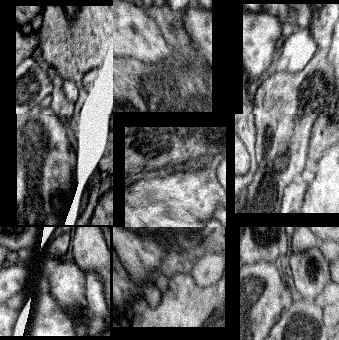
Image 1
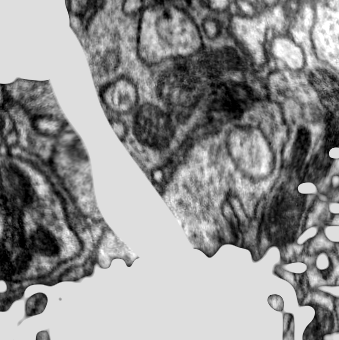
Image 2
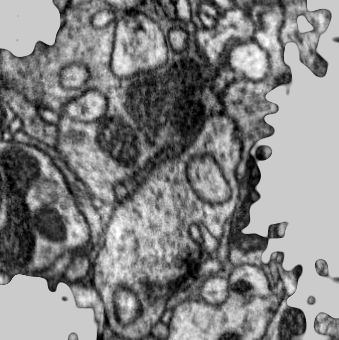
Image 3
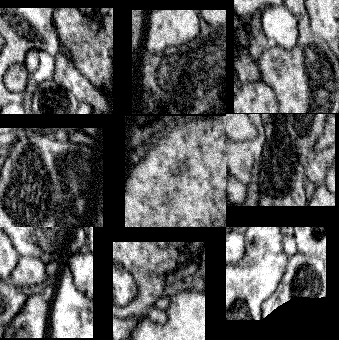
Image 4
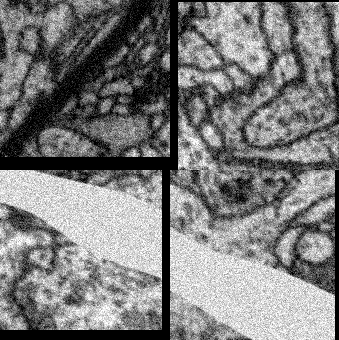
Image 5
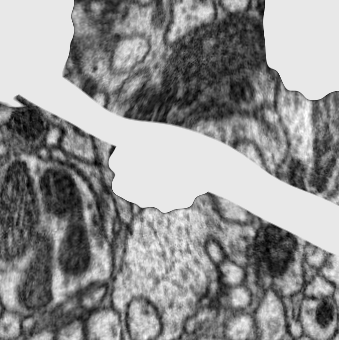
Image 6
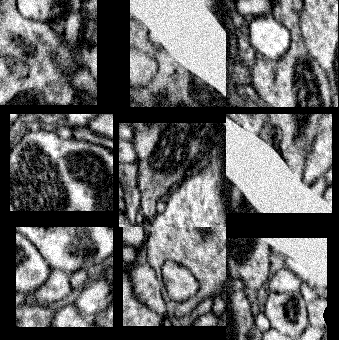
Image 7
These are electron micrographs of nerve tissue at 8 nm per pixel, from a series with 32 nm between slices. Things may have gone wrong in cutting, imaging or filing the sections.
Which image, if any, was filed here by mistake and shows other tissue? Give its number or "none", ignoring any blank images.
5

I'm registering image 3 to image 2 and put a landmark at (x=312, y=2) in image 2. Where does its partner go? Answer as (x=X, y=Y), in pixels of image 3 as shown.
(x=279, y=1)

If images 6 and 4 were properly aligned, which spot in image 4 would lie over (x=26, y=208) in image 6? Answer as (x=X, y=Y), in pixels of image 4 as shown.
(x=43, y=189)

